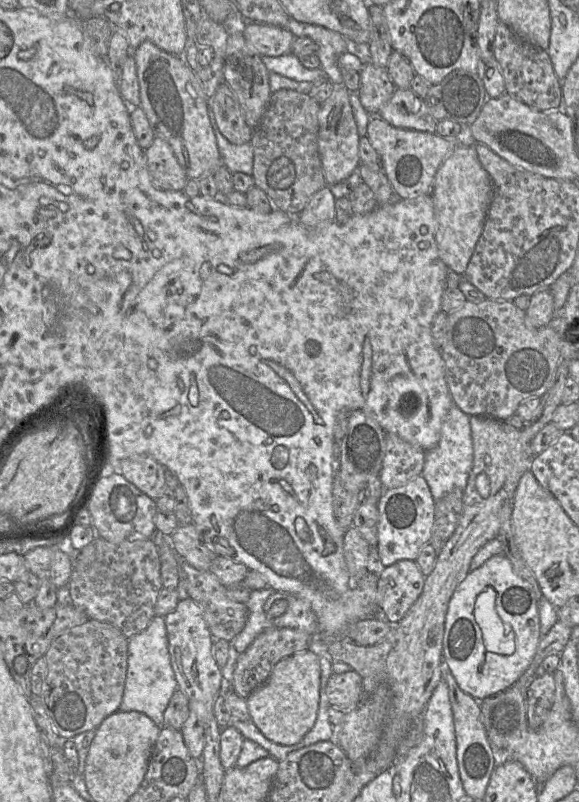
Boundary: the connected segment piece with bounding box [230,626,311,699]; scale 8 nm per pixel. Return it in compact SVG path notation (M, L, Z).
M270 627L263 631L239 654L231 683L231 689L240 697L247 697L269 678L274 666L282 659L309 649L311 635L304 631L291 628Z

